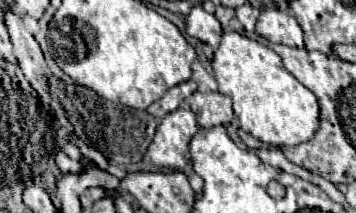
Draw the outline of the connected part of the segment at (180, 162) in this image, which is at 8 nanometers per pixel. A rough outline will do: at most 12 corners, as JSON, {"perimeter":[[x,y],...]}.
{"perimeter":[[177,108],[159,122],[147,156],[159,168],[183,170],[195,114]]}

